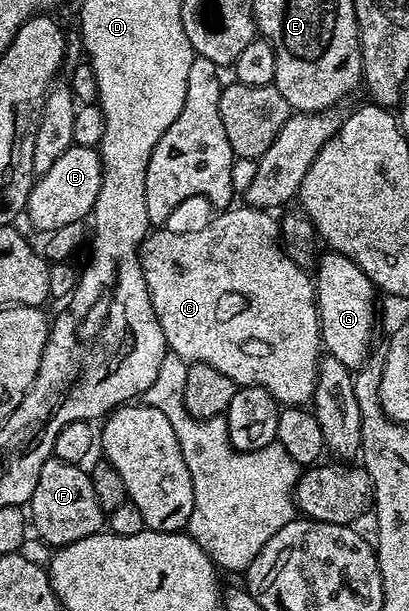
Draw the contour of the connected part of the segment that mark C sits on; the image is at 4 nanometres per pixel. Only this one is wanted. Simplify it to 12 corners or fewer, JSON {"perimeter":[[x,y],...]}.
{"perimeter":[[248,206],[150,231],[165,347],[280,405],[321,358],[314,281]]}

